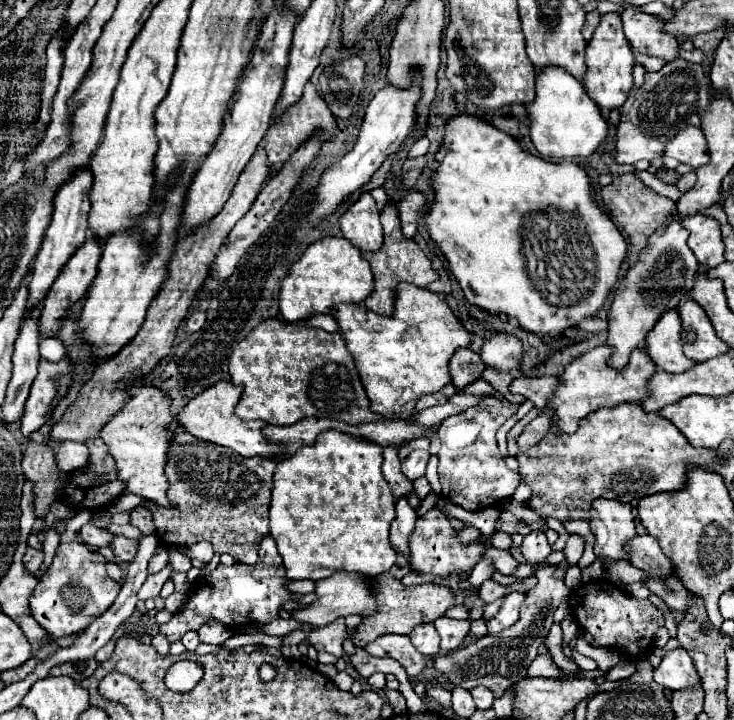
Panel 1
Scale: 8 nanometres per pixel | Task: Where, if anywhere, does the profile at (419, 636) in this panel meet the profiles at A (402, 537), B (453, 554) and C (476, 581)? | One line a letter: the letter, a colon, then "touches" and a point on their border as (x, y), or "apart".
A: apart
B: apart
C: apart

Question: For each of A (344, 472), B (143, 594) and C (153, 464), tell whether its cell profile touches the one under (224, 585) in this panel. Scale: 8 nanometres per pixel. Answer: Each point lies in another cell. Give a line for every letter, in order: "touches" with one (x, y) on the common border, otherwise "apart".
A: touches (279, 555)
B: apart
C: apart

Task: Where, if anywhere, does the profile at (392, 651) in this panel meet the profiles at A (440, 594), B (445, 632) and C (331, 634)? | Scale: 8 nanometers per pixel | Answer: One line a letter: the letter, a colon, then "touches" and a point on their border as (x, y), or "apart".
A: touches (384, 635)
B: apart
C: apart

